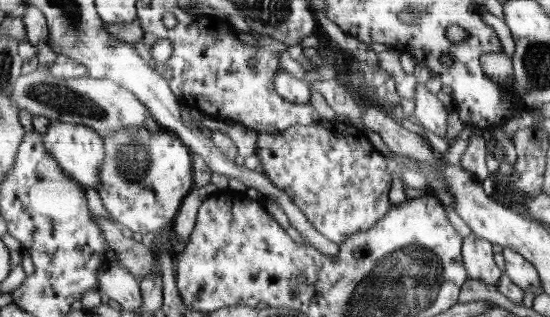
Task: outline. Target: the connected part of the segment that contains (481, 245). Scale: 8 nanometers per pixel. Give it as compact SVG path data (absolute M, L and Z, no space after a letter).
M471 233L464 238L463 251L470 280L476 279L497 288L498 279L502 275L494 261L493 245Z

